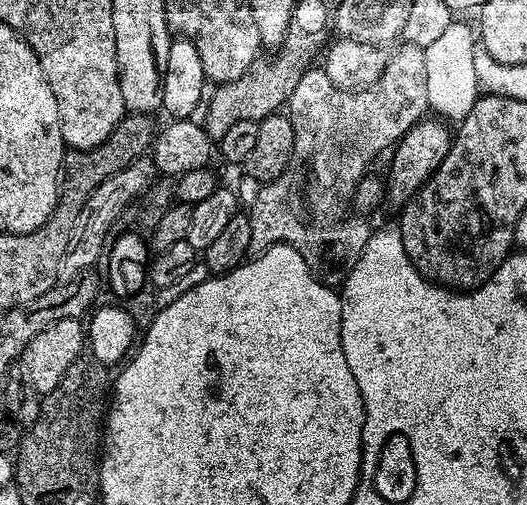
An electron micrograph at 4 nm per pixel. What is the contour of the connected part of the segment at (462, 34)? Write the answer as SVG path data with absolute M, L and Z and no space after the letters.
M454 20L441 37L435 38L431 46L425 49L427 58L427 90L430 109L444 119L459 122L471 112L472 106L480 95L475 77L474 50L477 36L469 25Z

